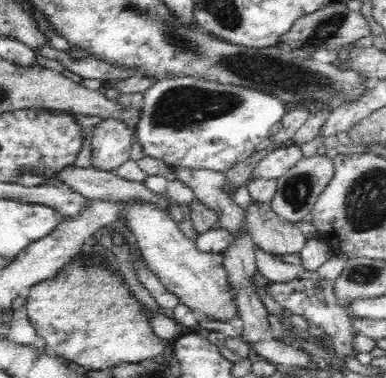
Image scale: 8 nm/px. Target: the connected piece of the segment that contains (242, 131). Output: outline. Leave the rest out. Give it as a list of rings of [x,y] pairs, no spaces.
[[[185,75],[153,82],[143,94],[143,108],[140,110],[142,116],[134,135],[146,156],[164,160],[172,168],[191,167],[225,173],[256,152],[255,146],[269,136],[269,129],[284,118],[289,107],[265,89]]]

